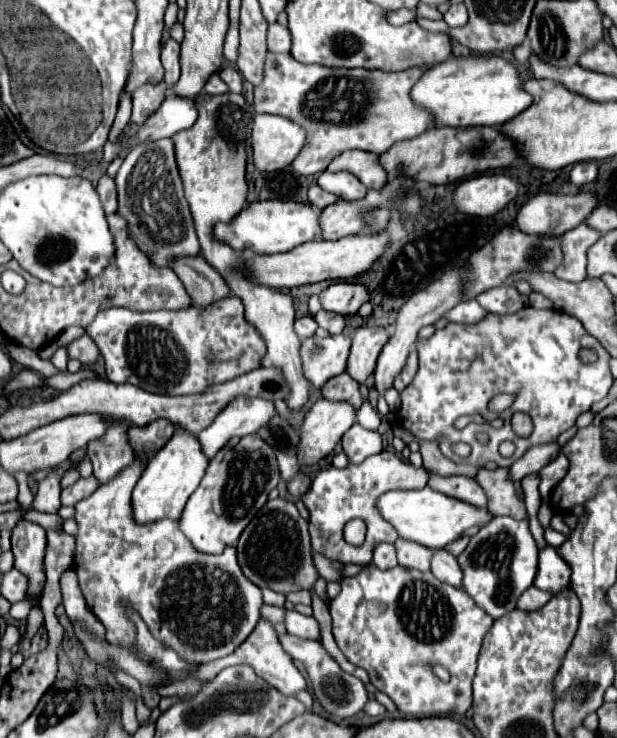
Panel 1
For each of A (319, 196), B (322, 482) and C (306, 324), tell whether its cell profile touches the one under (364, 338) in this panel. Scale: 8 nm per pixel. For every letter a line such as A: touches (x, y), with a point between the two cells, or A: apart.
A: apart
B: apart
C: apart

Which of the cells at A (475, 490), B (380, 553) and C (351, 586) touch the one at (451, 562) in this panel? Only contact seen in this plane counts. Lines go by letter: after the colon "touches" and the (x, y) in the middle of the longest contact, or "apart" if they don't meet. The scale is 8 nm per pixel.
A: apart
B: apart
C: touches (443, 581)

